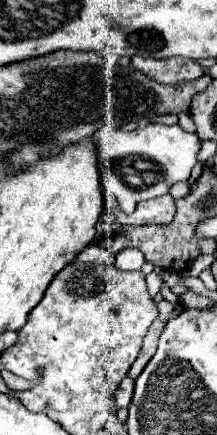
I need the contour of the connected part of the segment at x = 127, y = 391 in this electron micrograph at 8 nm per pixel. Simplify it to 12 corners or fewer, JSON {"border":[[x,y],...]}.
{"border":[[126,376],[115,392],[117,408],[132,402],[134,380]]}

